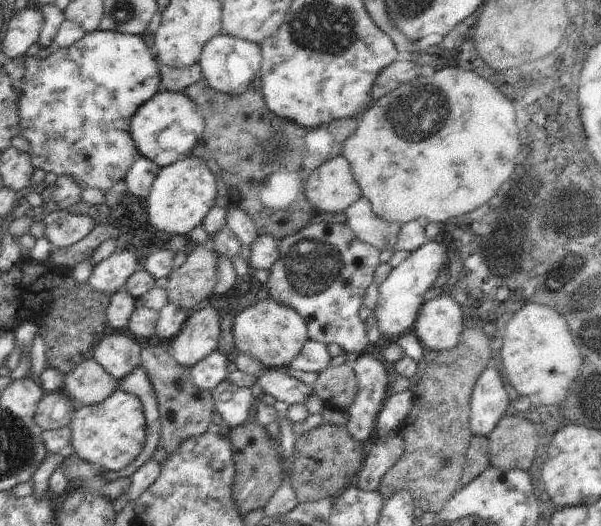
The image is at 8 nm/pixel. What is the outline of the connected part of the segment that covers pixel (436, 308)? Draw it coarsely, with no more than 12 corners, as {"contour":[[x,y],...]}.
{"contour":[[443,293],[420,308],[411,332],[428,356],[454,349],[463,308]]}

